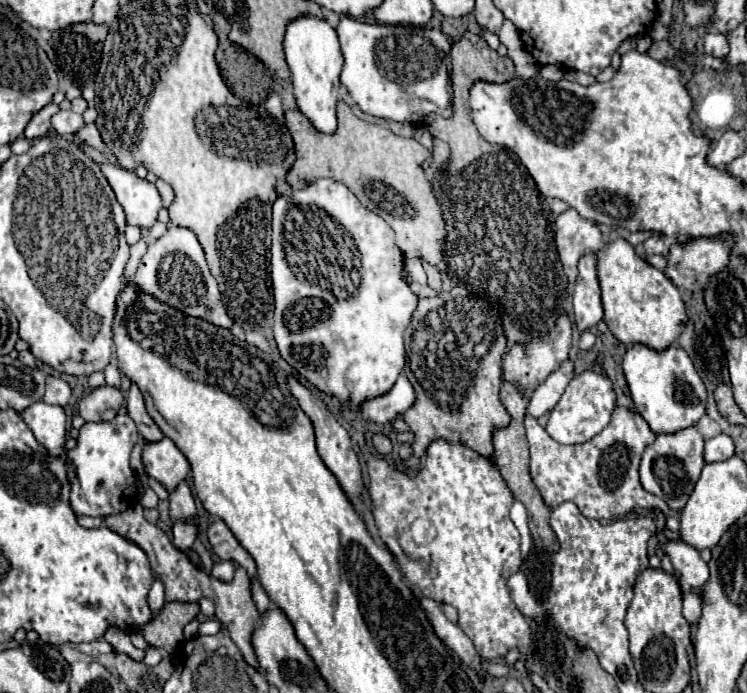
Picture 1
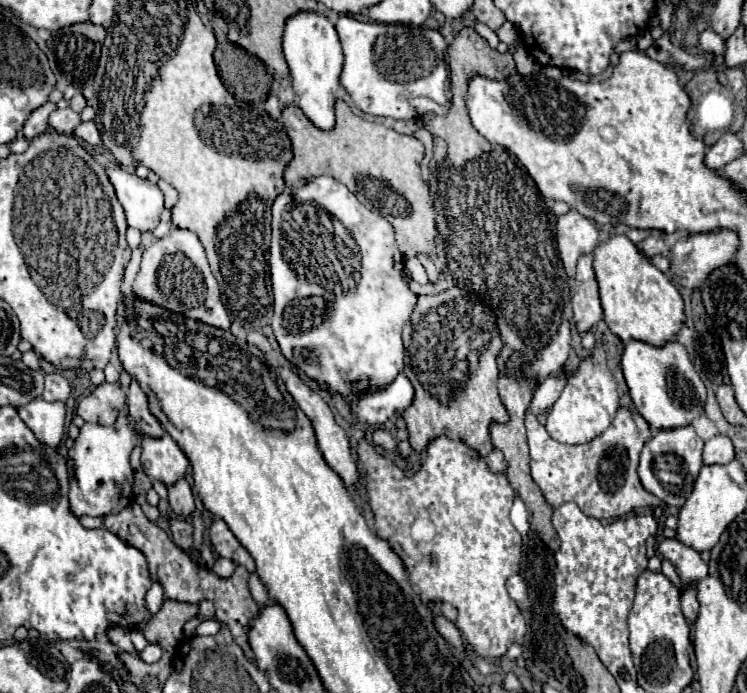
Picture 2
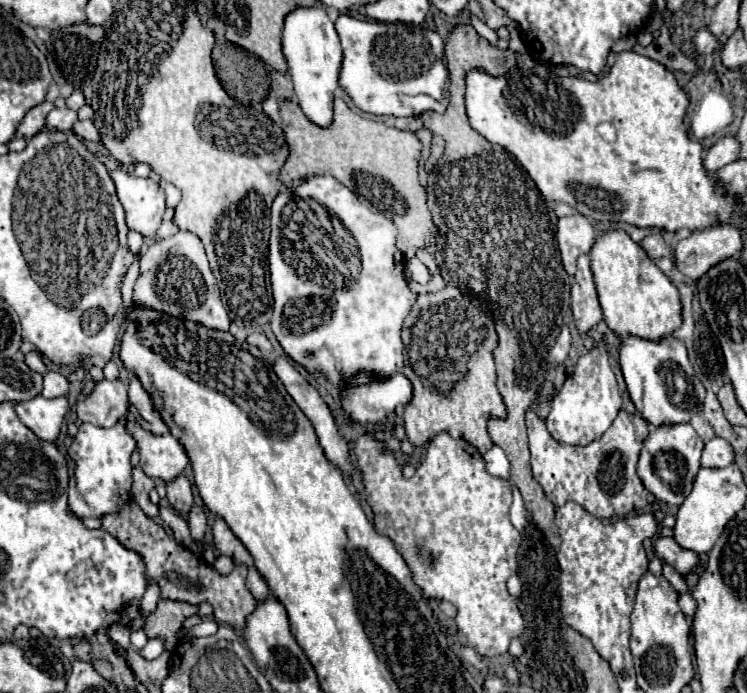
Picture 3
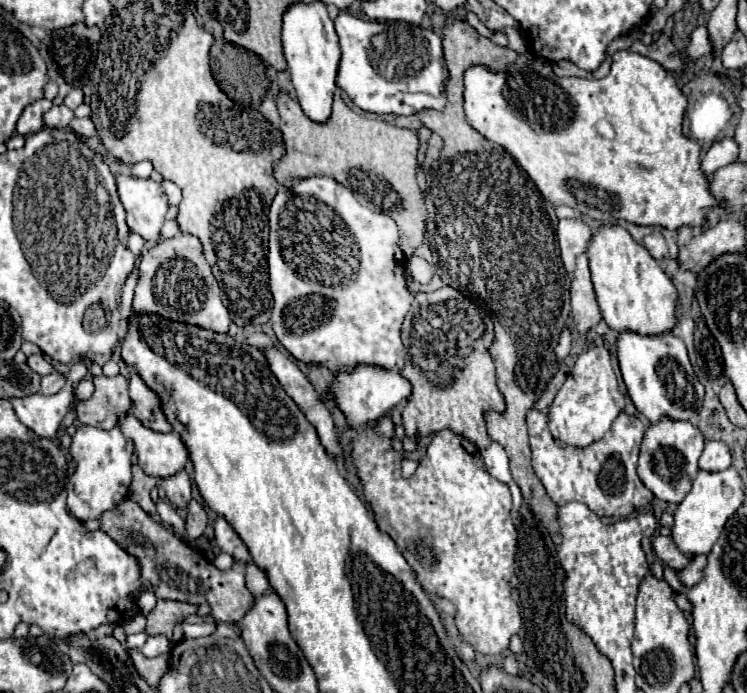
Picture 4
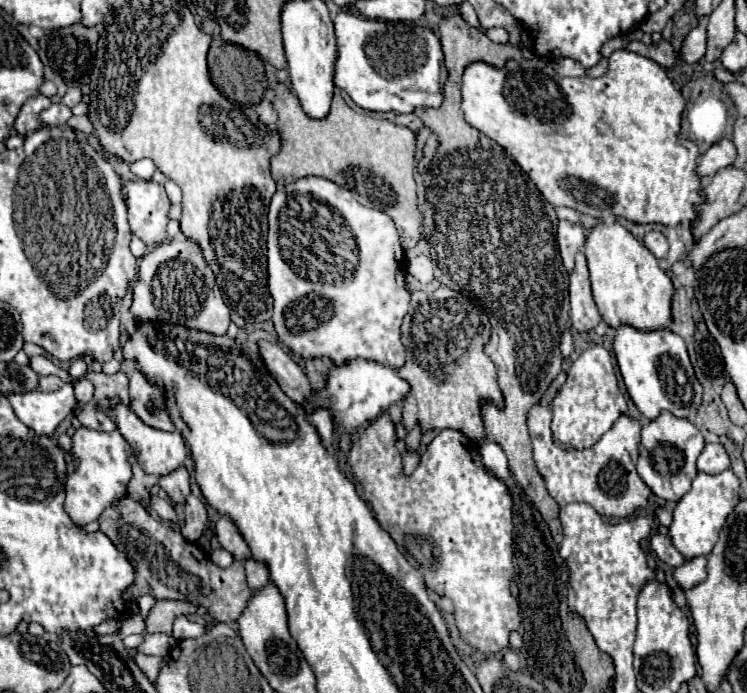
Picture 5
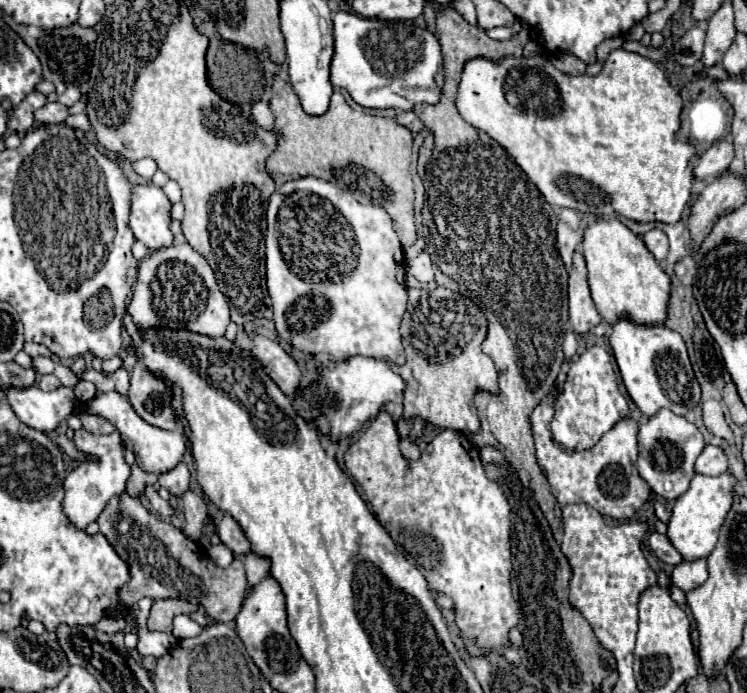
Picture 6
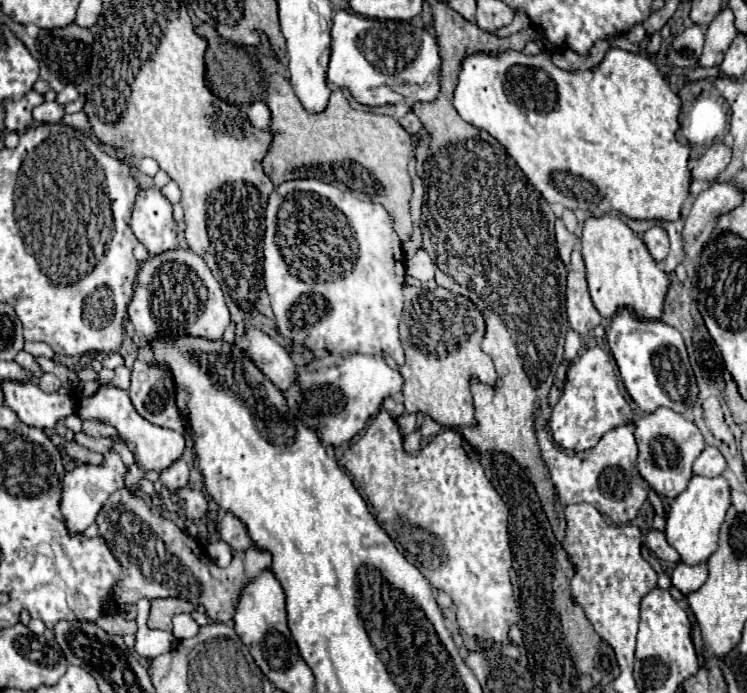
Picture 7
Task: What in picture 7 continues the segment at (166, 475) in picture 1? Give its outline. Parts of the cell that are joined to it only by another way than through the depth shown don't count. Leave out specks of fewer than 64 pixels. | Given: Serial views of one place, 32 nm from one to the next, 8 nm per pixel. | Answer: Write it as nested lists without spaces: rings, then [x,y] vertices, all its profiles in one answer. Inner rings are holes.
[[[100,386],[98,392],[92,394],[90,398],[74,396],[74,400],[76,400],[76,414],[80,416],[80,420],[100,420],[118,430],[120,438],[126,442],[126,446],[134,454],[134,462],[142,470],[146,470],[146,472],[164,470],[166,466],[170,466],[174,460],[178,460],[182,456],[182,450],[184,450],[182,432],[176,432],[170,428],[160,428],[160,426],[144,420],[132,406],[126,390],[122,390],[118,386]]]

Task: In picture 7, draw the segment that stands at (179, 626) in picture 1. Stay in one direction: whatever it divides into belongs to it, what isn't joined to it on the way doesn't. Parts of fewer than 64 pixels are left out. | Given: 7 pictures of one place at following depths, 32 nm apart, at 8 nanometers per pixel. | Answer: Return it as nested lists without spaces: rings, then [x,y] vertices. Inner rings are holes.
[[[156,598],[152,600],[148,628],[160,628],[160,630],[172,630],[172,616],[180,612],[194,612],[196,606],[188,600],[180,598]]]

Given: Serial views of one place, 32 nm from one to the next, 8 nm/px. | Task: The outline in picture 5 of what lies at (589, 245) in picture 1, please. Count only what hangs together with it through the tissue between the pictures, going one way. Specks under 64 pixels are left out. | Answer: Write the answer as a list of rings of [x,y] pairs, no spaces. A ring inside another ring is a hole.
[[[560,220],[556,242],[558,242],[558,250],[560,250],[560,256],[562,256],[562,262],[564,262],[566,270],[570,272],[574,268],[574,254],[586,242],[586,228],[572,226],[570,222]]]

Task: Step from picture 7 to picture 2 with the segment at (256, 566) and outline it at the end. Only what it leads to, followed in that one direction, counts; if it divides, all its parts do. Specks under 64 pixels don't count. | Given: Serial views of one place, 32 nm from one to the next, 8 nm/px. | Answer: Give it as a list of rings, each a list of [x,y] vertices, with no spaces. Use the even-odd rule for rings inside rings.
[[[252,572],[250,574],[250,578],[248,578],[248,588],[250,588],[250,594],[252,594],[252,598],[258,602],[258,606],[266,606],[268,604],[268,590],[266,590],[266,586],[262,584],[262,580],[258,578],[258,574],[256,572]]]

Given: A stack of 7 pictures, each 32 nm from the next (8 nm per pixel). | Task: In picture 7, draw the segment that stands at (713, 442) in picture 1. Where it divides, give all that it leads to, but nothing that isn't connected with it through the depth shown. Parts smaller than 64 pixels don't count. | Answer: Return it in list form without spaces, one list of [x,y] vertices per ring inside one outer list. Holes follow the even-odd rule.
[[[704,448],[702,454],[696,458],[694,466],[692,466],[692,474],[694,476],[708,476],[708,478],[714,478],[714,476],[720,476],[726,468],[726,460],[724,456],[720,454],[718,448]]]

